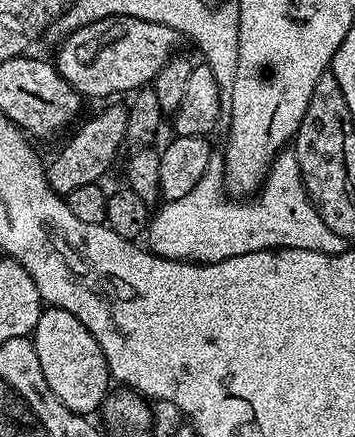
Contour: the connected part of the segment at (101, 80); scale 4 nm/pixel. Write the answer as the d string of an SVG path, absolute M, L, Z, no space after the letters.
M105 17L89 25L79 26L64 38L55 56L56 66L70 86L86 99L107 98L123 92L129 94L150 85L176 53L178 42L181 42L180 34L163 22L139 20L137 17Z

